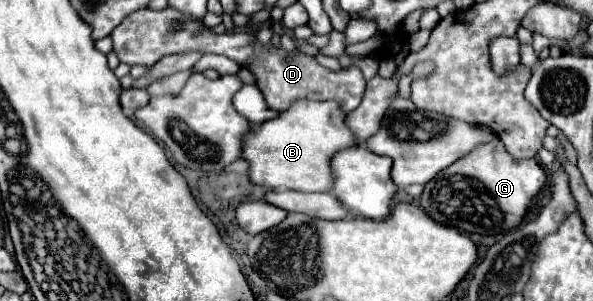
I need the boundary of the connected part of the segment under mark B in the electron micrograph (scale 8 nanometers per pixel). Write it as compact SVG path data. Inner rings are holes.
M297 100L289 110L279 112L277 118L263 122L259 128L251 128L243 138L243 158L249 162L249 180L253 184L265 186L269 190L299 190L299 192L329 192L333 184L329 158L347 148L355 146L355 136L345 128L345 114L335 102L315 102L315 100Z

